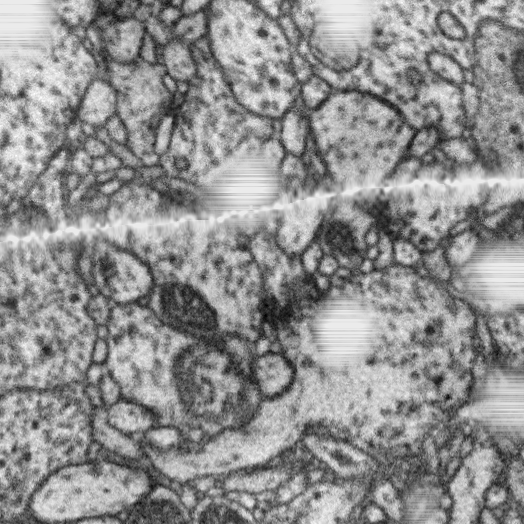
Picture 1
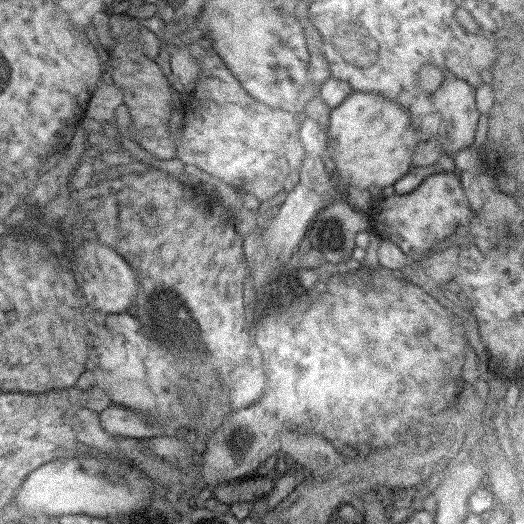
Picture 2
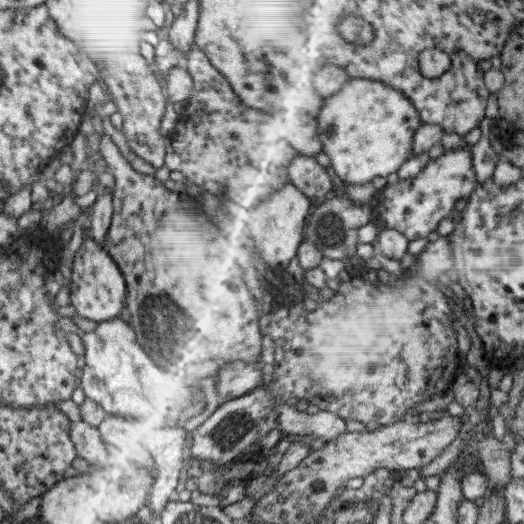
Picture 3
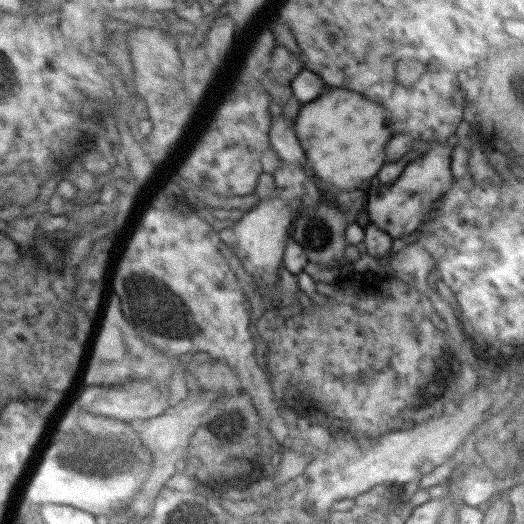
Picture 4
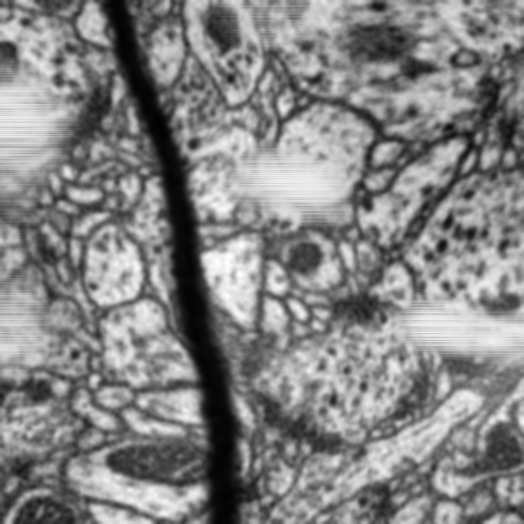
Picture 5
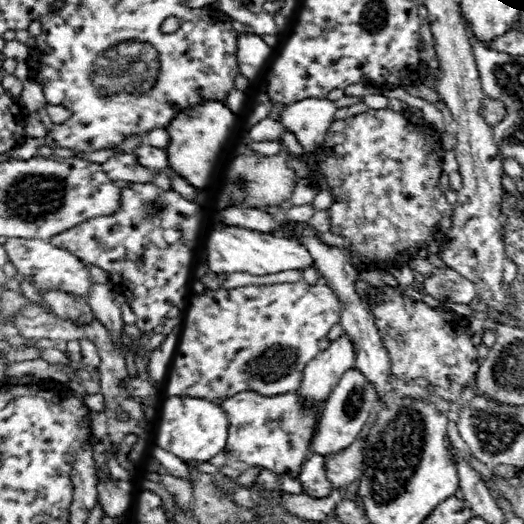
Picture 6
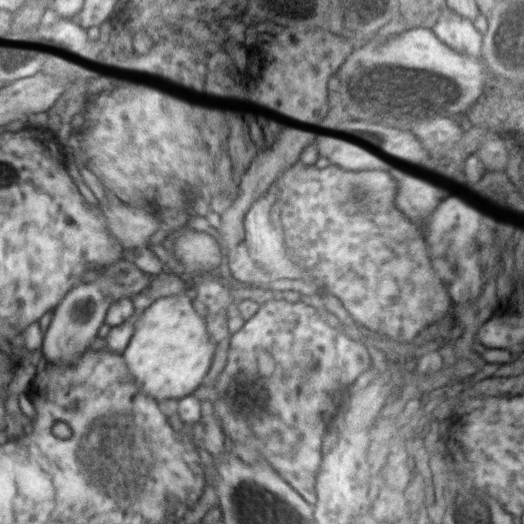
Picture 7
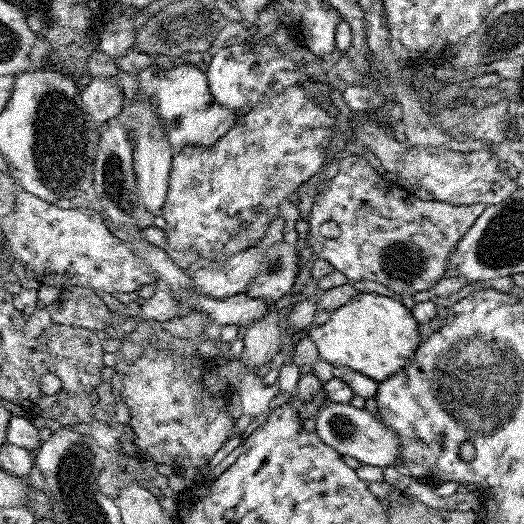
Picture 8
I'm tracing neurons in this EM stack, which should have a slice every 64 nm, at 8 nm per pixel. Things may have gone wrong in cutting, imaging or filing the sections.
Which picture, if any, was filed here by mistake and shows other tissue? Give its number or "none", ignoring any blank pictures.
none

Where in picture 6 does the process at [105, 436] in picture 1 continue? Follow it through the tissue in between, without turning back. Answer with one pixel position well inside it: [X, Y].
[309, 507]

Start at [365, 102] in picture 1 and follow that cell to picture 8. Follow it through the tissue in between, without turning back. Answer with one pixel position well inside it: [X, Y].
[374, 332]

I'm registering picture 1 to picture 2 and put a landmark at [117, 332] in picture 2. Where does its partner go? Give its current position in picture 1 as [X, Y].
[124, 321]

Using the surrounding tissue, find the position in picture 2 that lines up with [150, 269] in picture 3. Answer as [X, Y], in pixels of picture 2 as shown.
[157, 264]

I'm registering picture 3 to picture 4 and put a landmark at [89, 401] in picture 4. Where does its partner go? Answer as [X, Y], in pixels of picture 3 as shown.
[108, 430]

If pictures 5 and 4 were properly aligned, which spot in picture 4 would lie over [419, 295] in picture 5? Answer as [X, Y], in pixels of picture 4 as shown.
[434, 277]

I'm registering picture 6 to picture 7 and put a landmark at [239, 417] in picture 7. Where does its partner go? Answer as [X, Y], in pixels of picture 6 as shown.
[134, 200]

